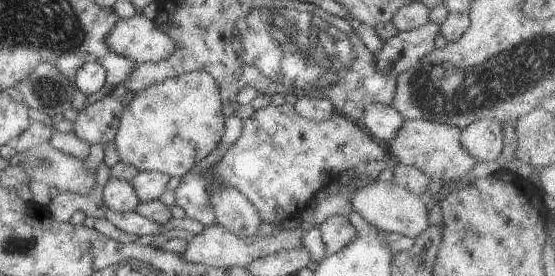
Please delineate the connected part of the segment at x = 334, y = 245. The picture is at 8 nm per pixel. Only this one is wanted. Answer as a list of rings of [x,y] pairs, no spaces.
[[[345,215],[329,216],[318,227],[325,245],[326,257],[339,252],[343,246],[347,246],[355,238],[355,228],[353,228],[348,216]]]

